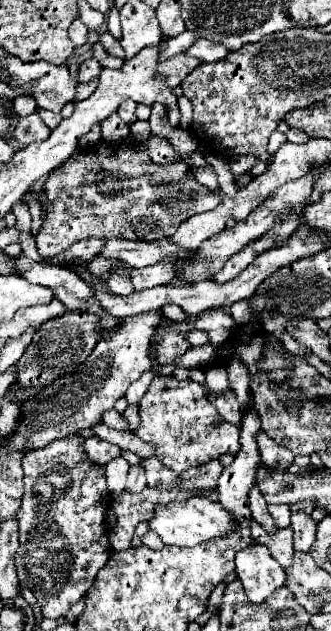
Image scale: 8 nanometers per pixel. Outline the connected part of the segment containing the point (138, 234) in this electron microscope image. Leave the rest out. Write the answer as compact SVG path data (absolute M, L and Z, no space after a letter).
M104 140L88 148L78 148L68 158L68 162L56 166L46 180L46 192L50 204L42 228L36 234L38 254L44 258L58 256L74 242L86 238L128 238L146 242L162 240L174 234L174 230L192 214L213 210L214 206L218 206L218 196L196 181L185 162L154 164L146 156L142 158L142 150L138 148L134 150L132 146Z

